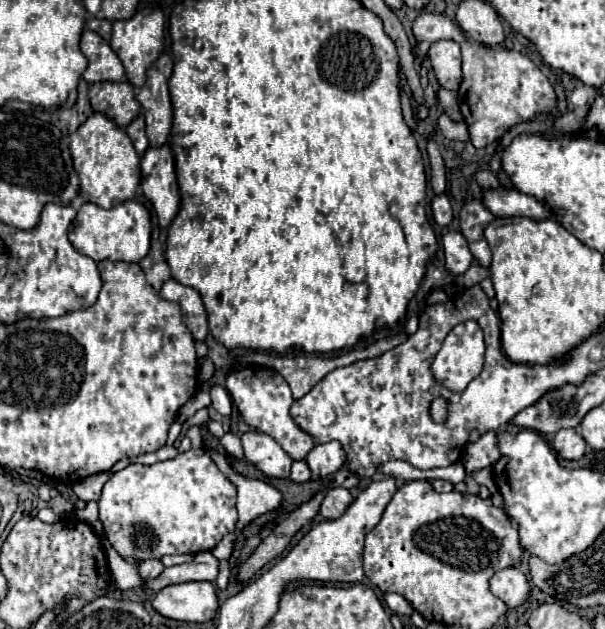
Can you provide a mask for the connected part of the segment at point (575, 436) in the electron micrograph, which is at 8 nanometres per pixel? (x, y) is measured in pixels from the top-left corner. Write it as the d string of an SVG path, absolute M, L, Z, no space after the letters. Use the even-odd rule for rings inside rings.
M561 429L553 441L553 449L557 451L557 455L567 461L581 459L585 453L585 447L587 447L585 439L575 429Z

